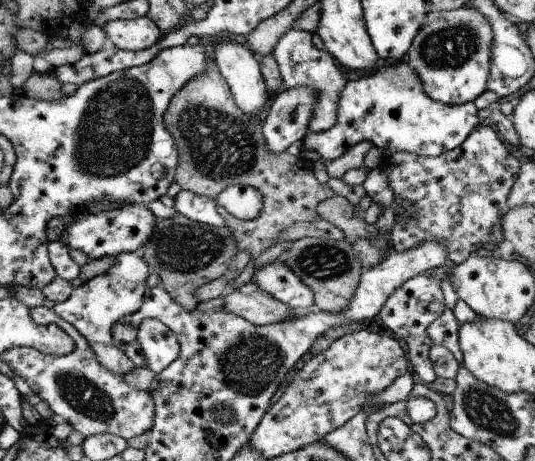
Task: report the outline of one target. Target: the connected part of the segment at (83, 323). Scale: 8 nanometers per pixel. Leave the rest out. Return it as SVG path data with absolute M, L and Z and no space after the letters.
M122 252L116 256L108 272L86 281L79 287L73 287L72 294L64 302L56 303L53 307L58 316L72 324L84 336L102 368L123 379L136 366L128 355L113 344L111 330L120 318L140 310L144 304L144 294L150 290L147 286L150 272L139 253Z

